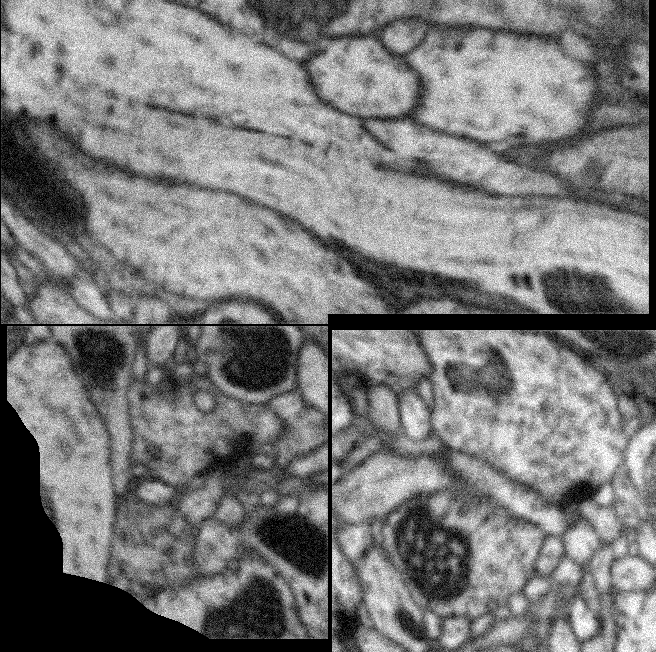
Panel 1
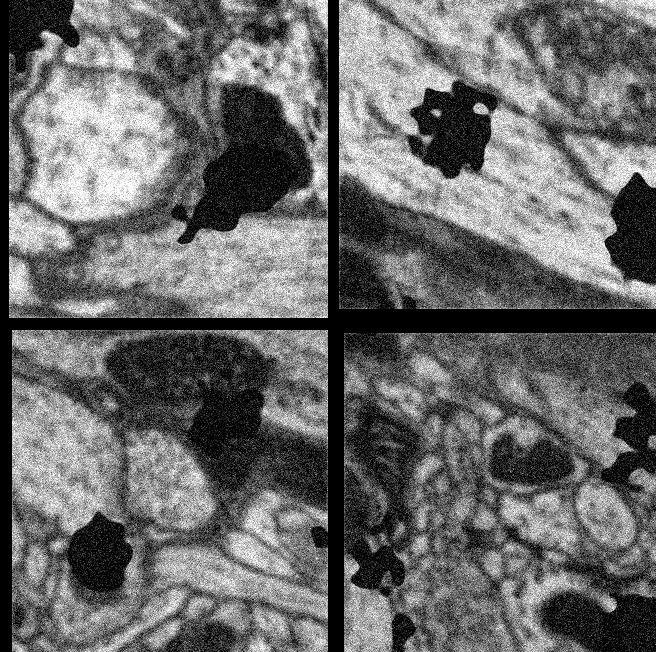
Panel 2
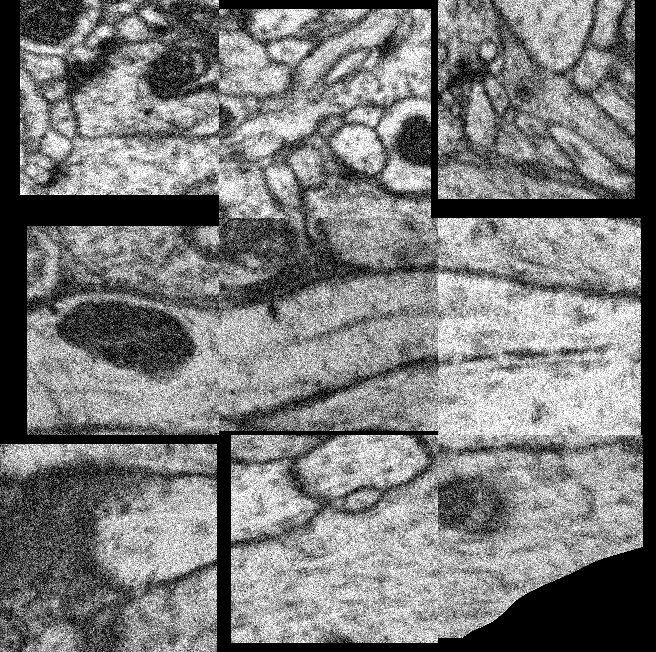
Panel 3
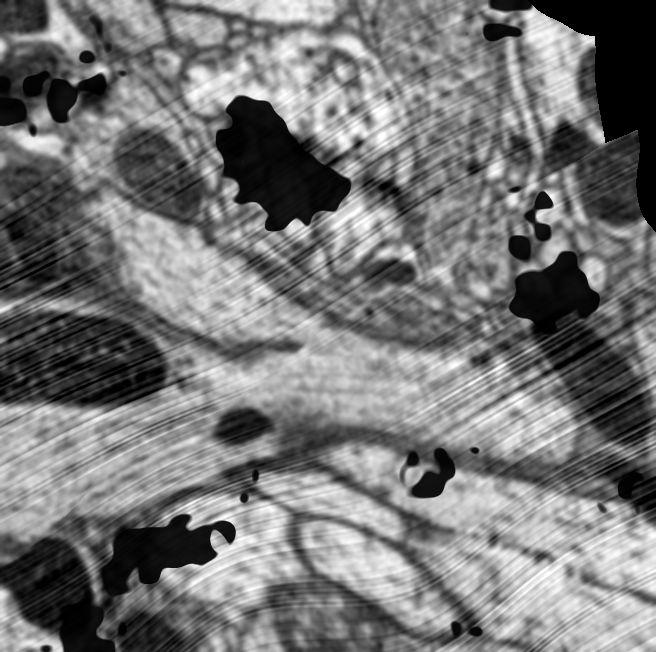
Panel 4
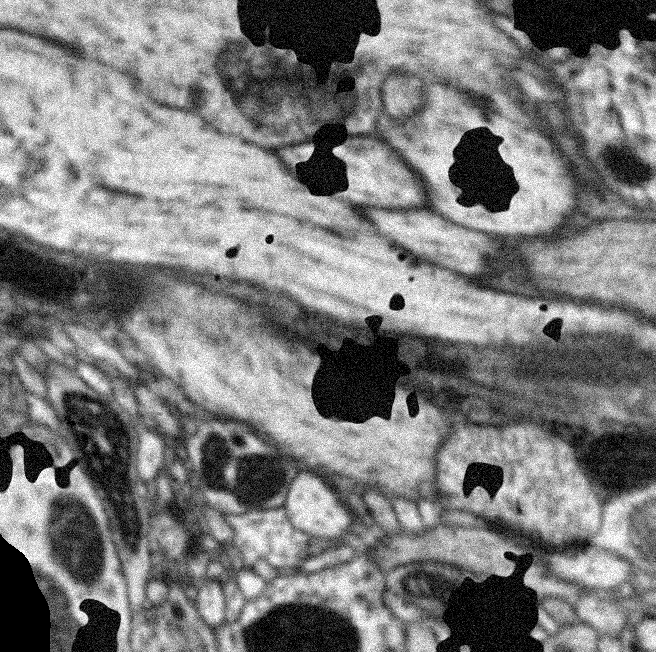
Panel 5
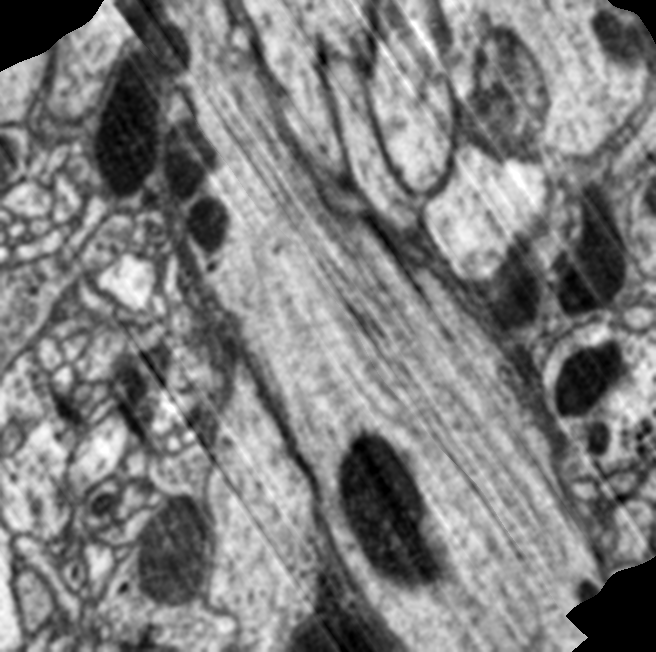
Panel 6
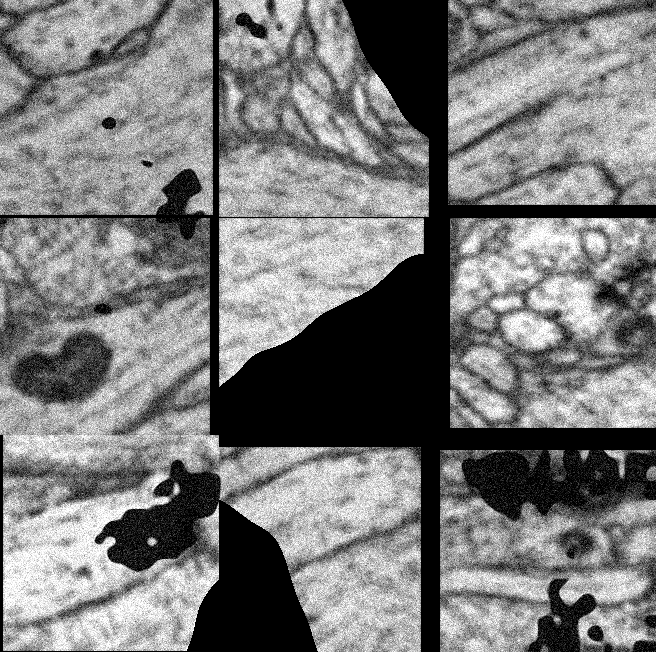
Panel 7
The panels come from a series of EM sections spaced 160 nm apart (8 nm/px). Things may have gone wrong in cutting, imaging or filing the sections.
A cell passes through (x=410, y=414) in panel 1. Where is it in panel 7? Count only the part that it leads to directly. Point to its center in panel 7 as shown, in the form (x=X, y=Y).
(x=496, y=406)

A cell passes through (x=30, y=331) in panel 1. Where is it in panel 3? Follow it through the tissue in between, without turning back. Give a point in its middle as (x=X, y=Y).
(x=623, y=113)

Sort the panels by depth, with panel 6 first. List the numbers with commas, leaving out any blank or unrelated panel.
6, 4, 2, 5, 1, 3, 7

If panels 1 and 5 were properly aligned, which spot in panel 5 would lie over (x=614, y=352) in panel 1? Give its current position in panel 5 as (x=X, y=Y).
(x=585, y=421)

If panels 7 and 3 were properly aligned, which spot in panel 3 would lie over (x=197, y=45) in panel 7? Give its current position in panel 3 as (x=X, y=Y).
(x=410, y=523)

